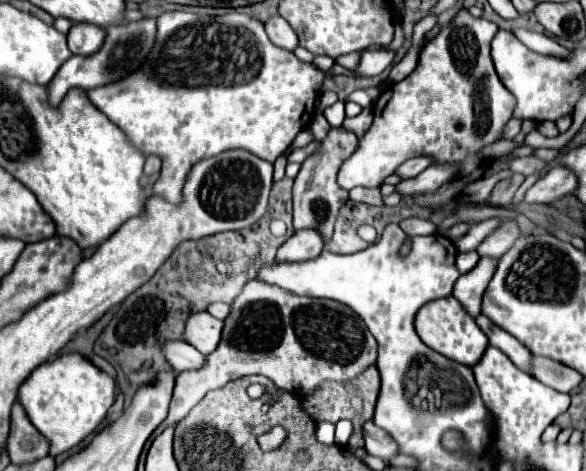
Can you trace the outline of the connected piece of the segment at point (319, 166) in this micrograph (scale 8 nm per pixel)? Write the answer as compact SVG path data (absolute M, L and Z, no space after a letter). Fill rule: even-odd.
M342 126L330 128L328 136L320 142L320 148L304 160L300 172L294 180L294 190L292 190L292 194L294 194L294 230L312 228L324 238L324 242L330 242L336 214L342 208L342 204L348 200L348 192L336 184L336 174L338 174L338 168L342 166L342 162L354 154L356 146L358 146L358 138L354 132L350 132Z

